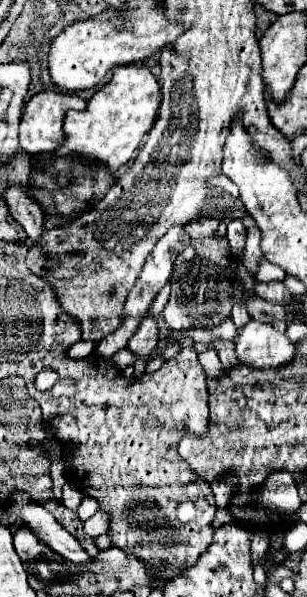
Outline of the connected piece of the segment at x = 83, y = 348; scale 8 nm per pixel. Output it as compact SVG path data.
M78 340L78 342L74 342L74 344L66 350L66 358L74 358L74 360L90 358L90 356L96 354L96 348L98 348L96 342L90 342L90 340Z

